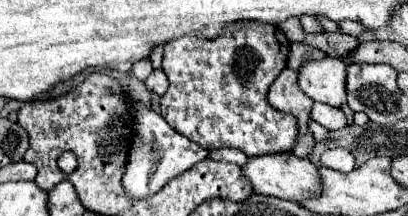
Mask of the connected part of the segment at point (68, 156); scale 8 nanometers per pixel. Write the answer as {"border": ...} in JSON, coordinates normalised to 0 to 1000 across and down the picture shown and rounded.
{"border":[[[157,704],[142,736],[140,759],[157,801],[174,801],[189,769],[189,736],[179,704]]]}

